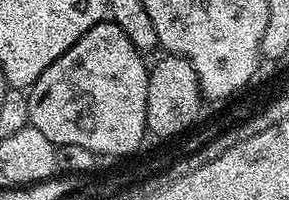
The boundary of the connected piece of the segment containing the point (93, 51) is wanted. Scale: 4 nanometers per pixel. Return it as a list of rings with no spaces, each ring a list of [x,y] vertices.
[[[102,22],[91,26],[75,46],[71,46],[28,89],[29,122],[39,134],[44,134],[55,145],[87,146],[98,157],[129,156],[147,136],[147,90],[150,69],[146,57],[123,34],[115,23]]]

